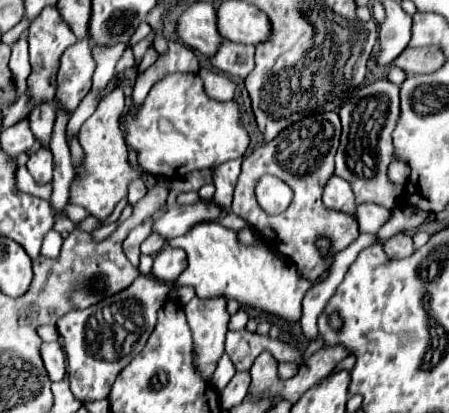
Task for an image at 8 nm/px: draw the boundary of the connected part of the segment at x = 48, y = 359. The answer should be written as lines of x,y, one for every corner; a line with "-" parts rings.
43,343
41,357
51,381
61,381
65,377
65,353
57,343

